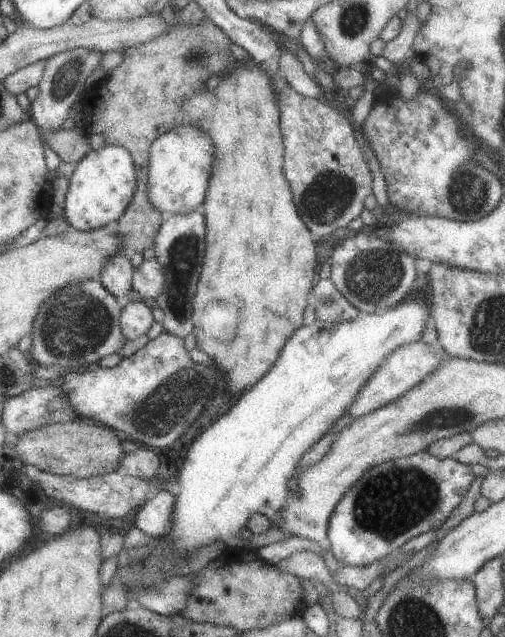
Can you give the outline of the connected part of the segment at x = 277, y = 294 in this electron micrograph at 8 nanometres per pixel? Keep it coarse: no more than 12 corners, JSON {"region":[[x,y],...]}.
{"region":[[249,58],[182,102],[211,136],[197,346],[253,386],[320,265]]}

